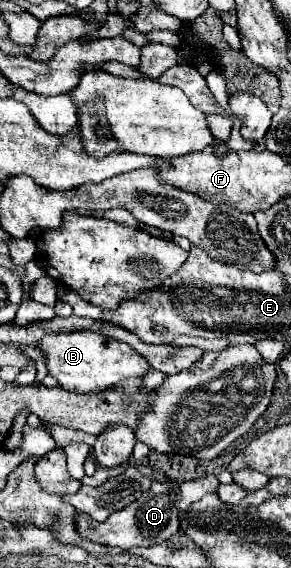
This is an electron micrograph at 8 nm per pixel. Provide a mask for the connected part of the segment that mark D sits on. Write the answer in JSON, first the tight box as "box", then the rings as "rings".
{"box":[76,481,180,551],"rings":[[[152,481],[152,487],[138,501],[134,501],[132,505],[128,505],[126,509],[122,509],[118,513],[112,513],[104,523],[98,523],[88,515],[78,513],[76,515],[76,527],[78,527],[80,537],[102,543],[102,545],[120,547],[124,551],[134,549],[134,547],[158,545],[160,541],[170,539],[180,529],[178,501],[180,501],[178,489],[170,489],[168,485],[164,485],[160,481]]]}

